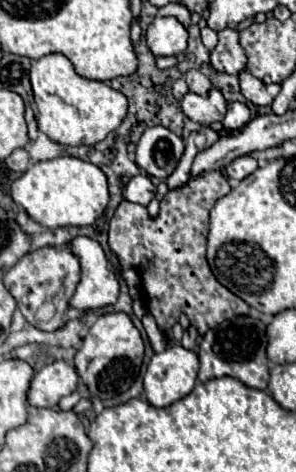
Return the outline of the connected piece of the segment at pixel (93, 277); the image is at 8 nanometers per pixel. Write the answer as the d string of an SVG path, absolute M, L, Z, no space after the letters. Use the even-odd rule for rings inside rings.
M77 236L67 246L81 262L81 280L69 300L69 306L77 310L97 310L115 304L119 296L119 282L109 270L107 256L99 242L87 236Z

